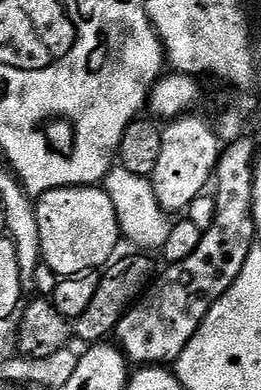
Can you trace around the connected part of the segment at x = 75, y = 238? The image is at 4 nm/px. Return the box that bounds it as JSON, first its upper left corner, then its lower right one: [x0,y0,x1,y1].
[35,184,123,278]

